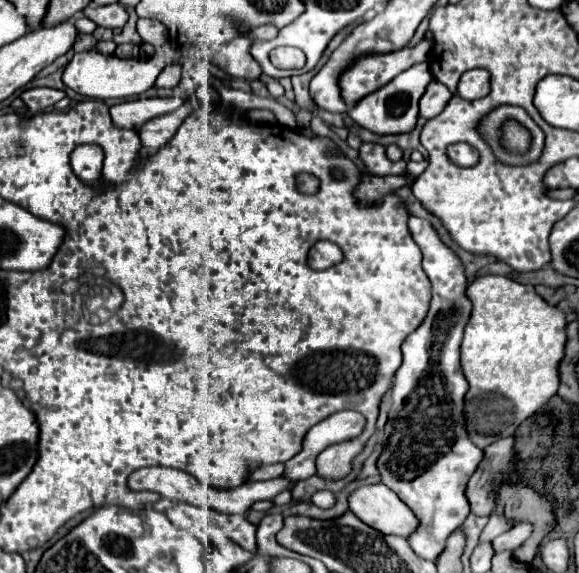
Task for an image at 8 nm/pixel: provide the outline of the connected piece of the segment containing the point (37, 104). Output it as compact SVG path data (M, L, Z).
M29 88L29 90L21 92L21 100L27 104L27 108L31 112L39 112L39 110L51 108L61 98L65 98L65 92L63 90L55 90L55 88Z

